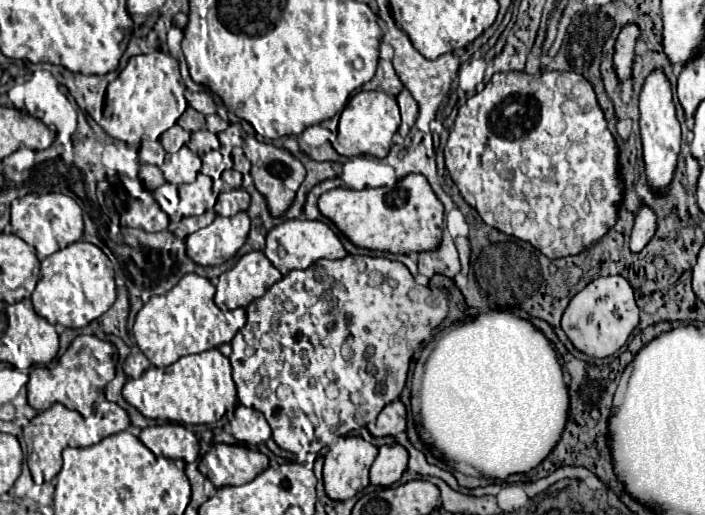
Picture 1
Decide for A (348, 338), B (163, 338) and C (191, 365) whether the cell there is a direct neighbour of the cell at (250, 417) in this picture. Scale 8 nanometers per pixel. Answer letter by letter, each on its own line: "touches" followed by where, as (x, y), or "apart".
A: touches (261, 413)
B: apart
C: touches (233, 412)

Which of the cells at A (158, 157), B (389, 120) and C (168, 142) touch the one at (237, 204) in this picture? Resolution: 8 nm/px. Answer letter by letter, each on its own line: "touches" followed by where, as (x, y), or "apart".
A: apart
B: apart
C: apart

